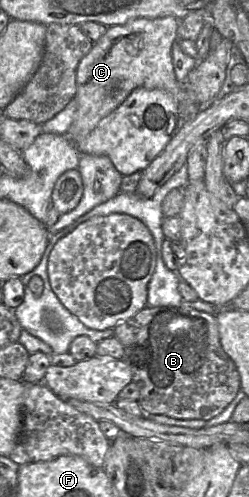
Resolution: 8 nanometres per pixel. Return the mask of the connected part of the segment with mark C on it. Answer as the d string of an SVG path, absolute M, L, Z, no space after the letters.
M167 16L156 19L138 18L123 25L107 27L105 34L93 44L92 49L81 59L77 67L77 110L67 133L72 142L87 136L138 87L164 90L173 96L179 107L186 96L186 89L175 77L171 55L172 44L179 39L178 23L179 19Z

